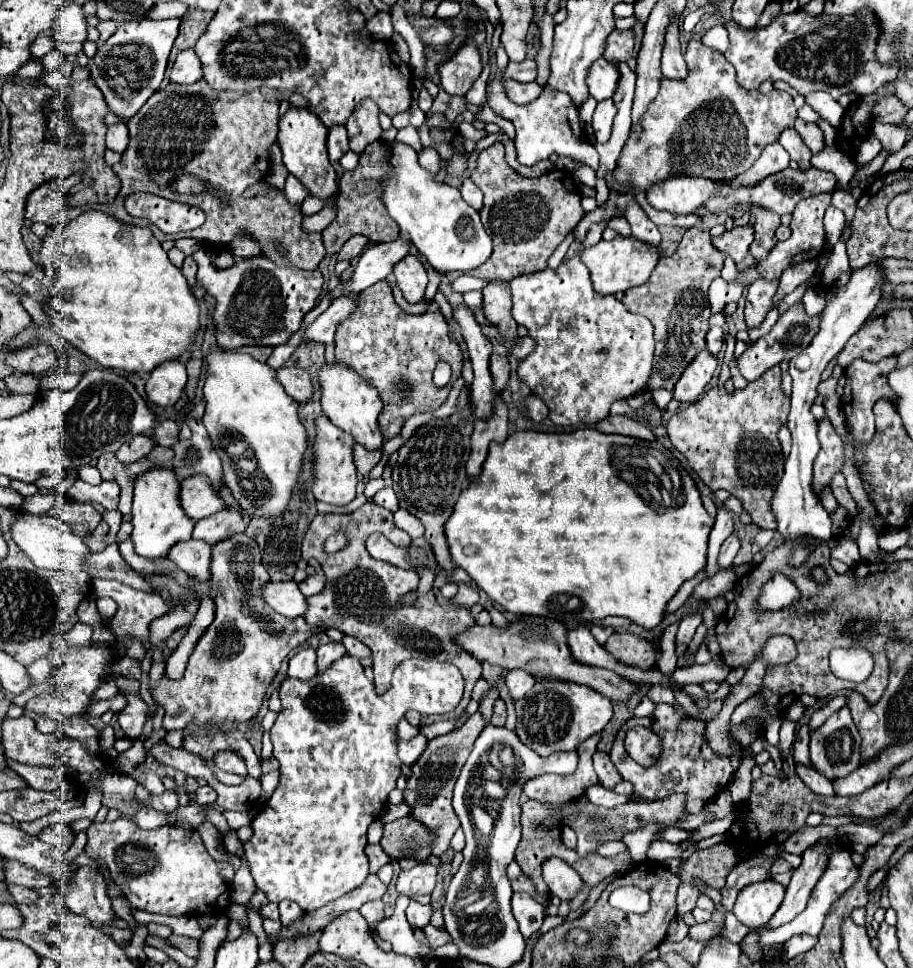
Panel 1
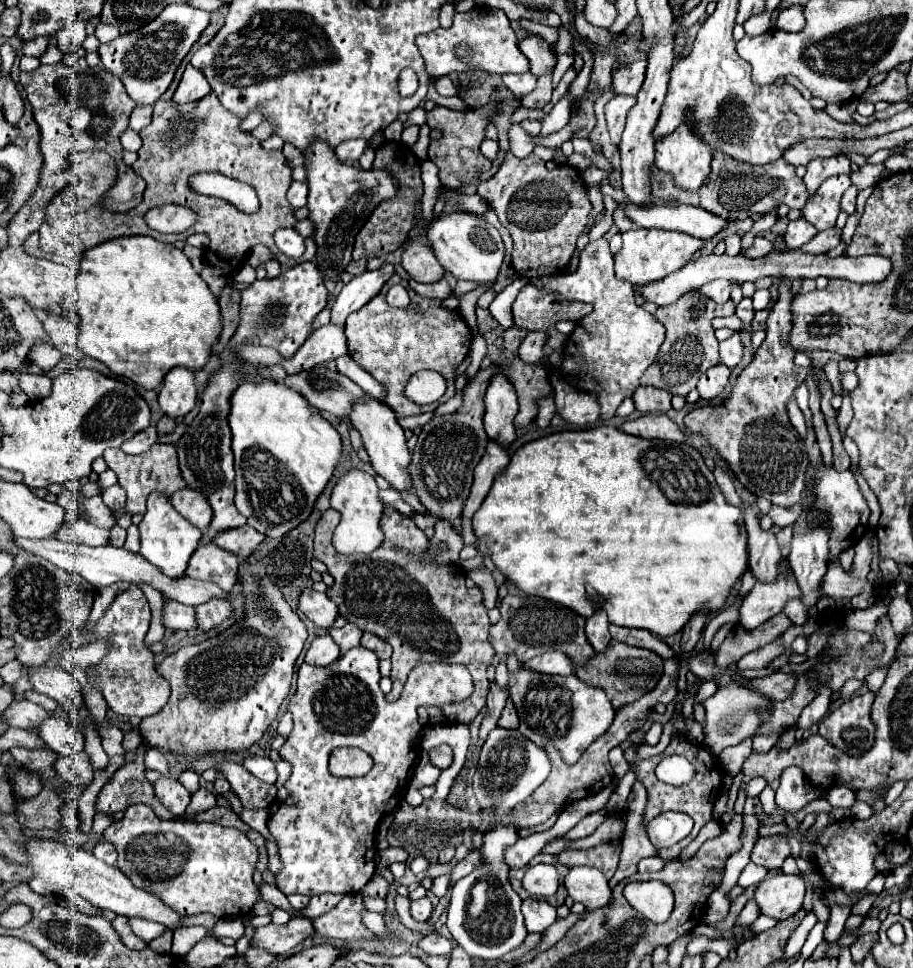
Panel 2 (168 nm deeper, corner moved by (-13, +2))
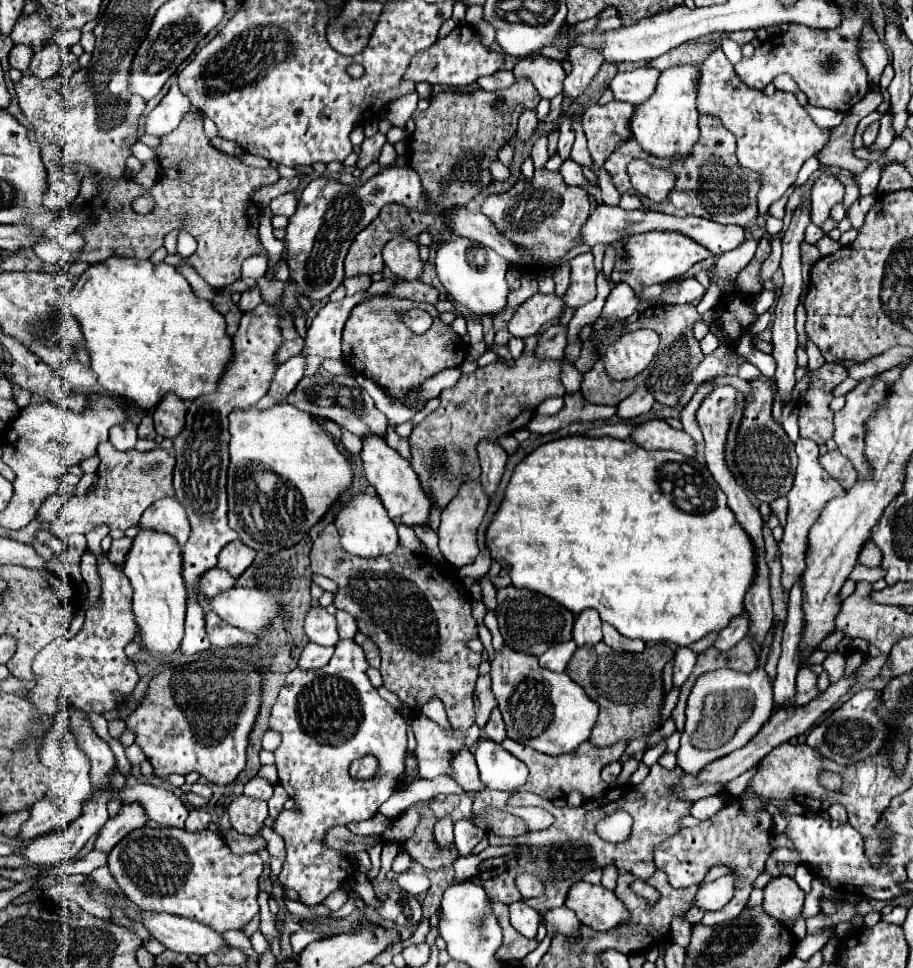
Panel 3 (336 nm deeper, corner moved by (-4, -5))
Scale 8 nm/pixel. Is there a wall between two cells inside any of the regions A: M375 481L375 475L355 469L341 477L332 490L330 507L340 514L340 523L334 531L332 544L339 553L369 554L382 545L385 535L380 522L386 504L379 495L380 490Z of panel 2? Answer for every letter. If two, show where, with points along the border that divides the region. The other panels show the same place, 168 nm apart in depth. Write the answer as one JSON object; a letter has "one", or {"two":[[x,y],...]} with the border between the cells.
{"A":"one"}

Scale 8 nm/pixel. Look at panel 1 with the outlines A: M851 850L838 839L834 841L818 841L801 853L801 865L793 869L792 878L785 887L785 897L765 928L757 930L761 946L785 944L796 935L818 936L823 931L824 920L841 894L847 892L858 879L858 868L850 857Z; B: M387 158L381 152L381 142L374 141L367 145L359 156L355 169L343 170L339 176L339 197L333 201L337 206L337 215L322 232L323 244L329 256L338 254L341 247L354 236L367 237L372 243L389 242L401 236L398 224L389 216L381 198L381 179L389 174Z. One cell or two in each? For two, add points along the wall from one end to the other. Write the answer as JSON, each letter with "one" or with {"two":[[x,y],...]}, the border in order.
{"A":{"two":[[846,847],[835,849],[830,854],[805,907],[784,924],[765,928]]},"B":"one"}

